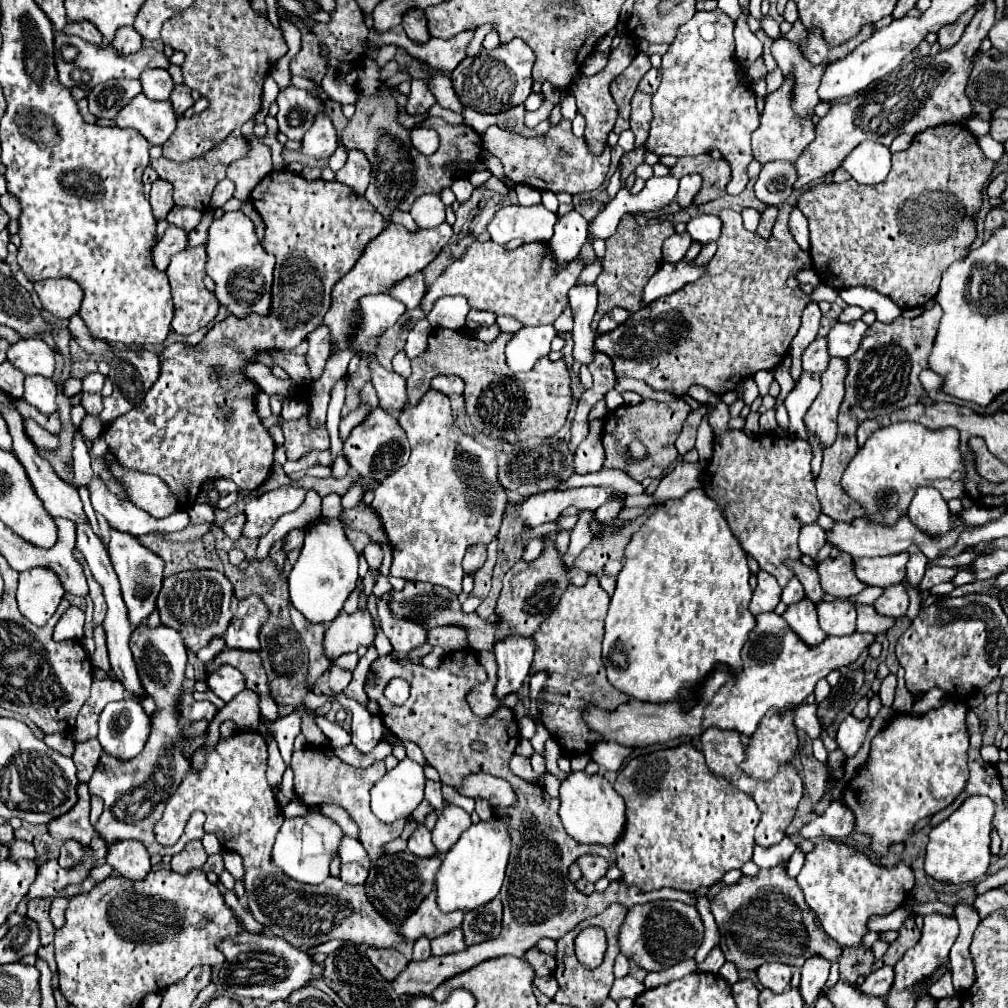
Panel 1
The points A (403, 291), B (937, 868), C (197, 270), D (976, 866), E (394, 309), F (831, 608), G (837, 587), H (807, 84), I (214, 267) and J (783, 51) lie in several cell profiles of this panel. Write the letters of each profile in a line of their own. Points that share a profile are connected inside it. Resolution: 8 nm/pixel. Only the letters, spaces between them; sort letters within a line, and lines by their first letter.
A
B D
C
E
F
G
H J
I

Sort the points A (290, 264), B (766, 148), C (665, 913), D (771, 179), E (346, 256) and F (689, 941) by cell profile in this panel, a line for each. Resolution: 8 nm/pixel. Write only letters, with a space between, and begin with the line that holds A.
A E
B
C F
D

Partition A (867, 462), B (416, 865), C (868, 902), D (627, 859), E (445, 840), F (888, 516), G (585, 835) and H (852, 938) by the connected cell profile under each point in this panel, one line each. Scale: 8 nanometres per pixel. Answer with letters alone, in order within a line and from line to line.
A F
B
C H
D
E
G

